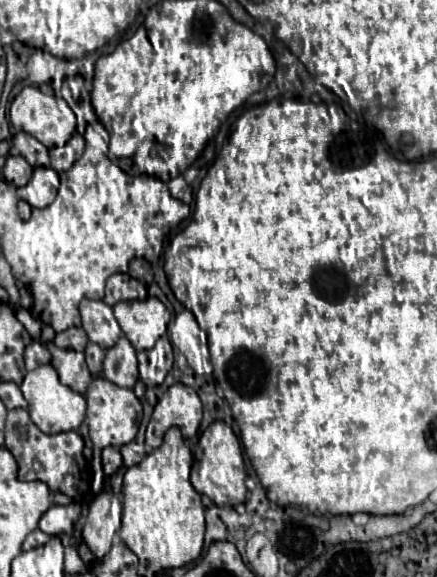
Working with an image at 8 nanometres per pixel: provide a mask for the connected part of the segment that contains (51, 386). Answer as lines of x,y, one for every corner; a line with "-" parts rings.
47,364
47,366
39,366
33,372
27,372
23,384
21,384
21,392
25,396
25,400
29,402
29,416
31,420
37,424
37,428
45,434
59,434
59,432
69,432
69,430
77,430
79,424
83,422
83,412
87,410
85,398
77,392
73,392
69,386
59,382
57,370

